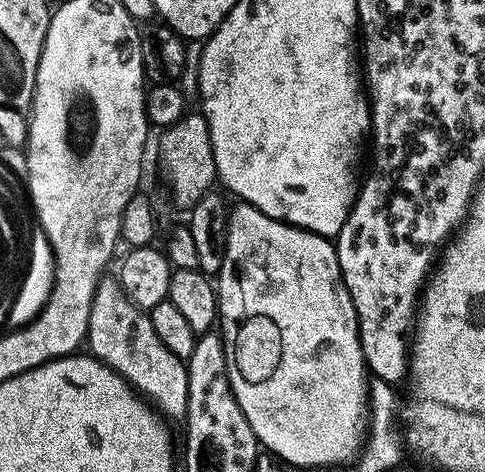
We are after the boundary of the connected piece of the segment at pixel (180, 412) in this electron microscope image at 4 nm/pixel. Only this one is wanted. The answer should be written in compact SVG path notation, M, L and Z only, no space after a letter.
M102 278L97 284L95 297L91 301L88 350L93 358L122 375L133 390L148 400L166 420L184 420L189 380L186 360L175 357L175 353L171 353L171 349L159 341L148 314L128 299L116 278L109 278Z

